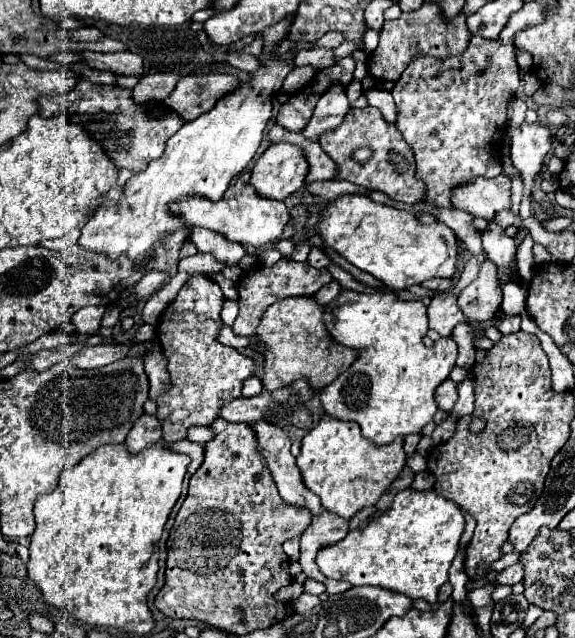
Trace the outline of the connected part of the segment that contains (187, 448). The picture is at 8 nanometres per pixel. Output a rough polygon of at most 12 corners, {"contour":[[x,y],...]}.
{"contour":[[179,442],[169,446],[191,458],[189,474],[203,464],[205,444]]}

